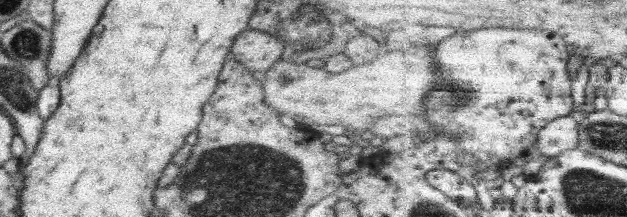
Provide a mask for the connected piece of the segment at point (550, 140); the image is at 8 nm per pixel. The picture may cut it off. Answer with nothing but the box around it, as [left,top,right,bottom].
[538,116,581,158]

